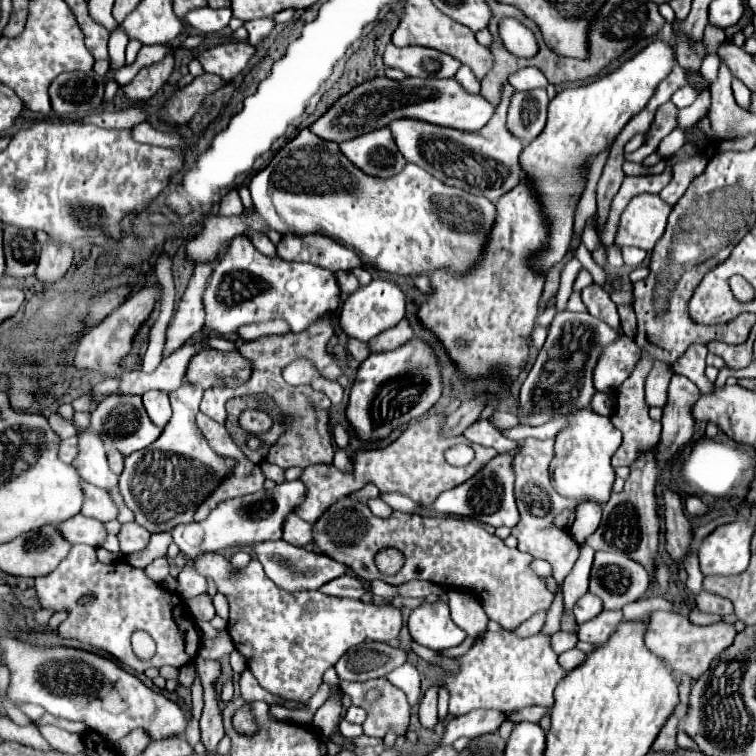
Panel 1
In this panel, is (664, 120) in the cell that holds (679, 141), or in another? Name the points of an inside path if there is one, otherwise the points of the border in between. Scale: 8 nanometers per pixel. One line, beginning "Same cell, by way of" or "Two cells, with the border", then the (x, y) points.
Two cells, with the border (657, 152), (659, 143), (673, 129), (677, 128)

